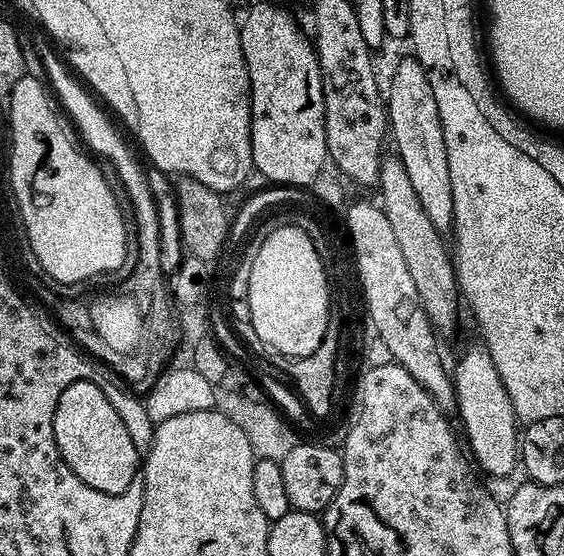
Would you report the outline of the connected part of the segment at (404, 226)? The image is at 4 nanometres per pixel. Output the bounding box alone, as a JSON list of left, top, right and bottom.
[376,156,460,335]

